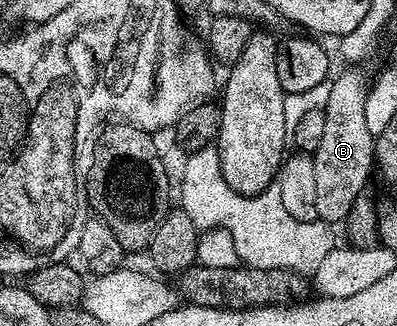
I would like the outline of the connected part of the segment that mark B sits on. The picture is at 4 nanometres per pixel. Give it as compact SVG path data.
M343 73L327 89L327 103L323 109L325 131L322 132L321 145L313 154L317 167L317 218L328 223L346 222L349 211L358 197L364 196L367 180L373 177L375 163L376 134L369 131L365 124L365 95L367 85L359 73Z

